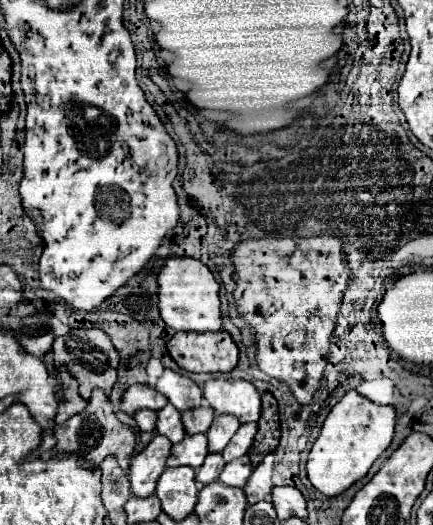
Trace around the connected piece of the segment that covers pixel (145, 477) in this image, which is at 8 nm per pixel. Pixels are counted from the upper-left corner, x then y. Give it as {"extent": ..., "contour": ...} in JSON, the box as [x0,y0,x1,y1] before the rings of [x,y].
{"extent":[127,434,173,496],"contour":[[[155,434],[151,444],[131,458],[131,466],[129,466],[127,476],[129,476],[131,492],[135,496],[155,494],[155,486],[167,466],[165,462],[171,454],[171,446],[173,444],[165,436]]]}

